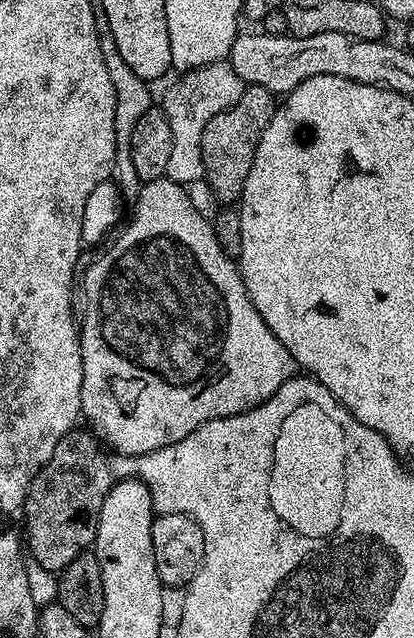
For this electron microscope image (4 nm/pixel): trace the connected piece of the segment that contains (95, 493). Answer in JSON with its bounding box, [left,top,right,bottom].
[24,430,112,573]

